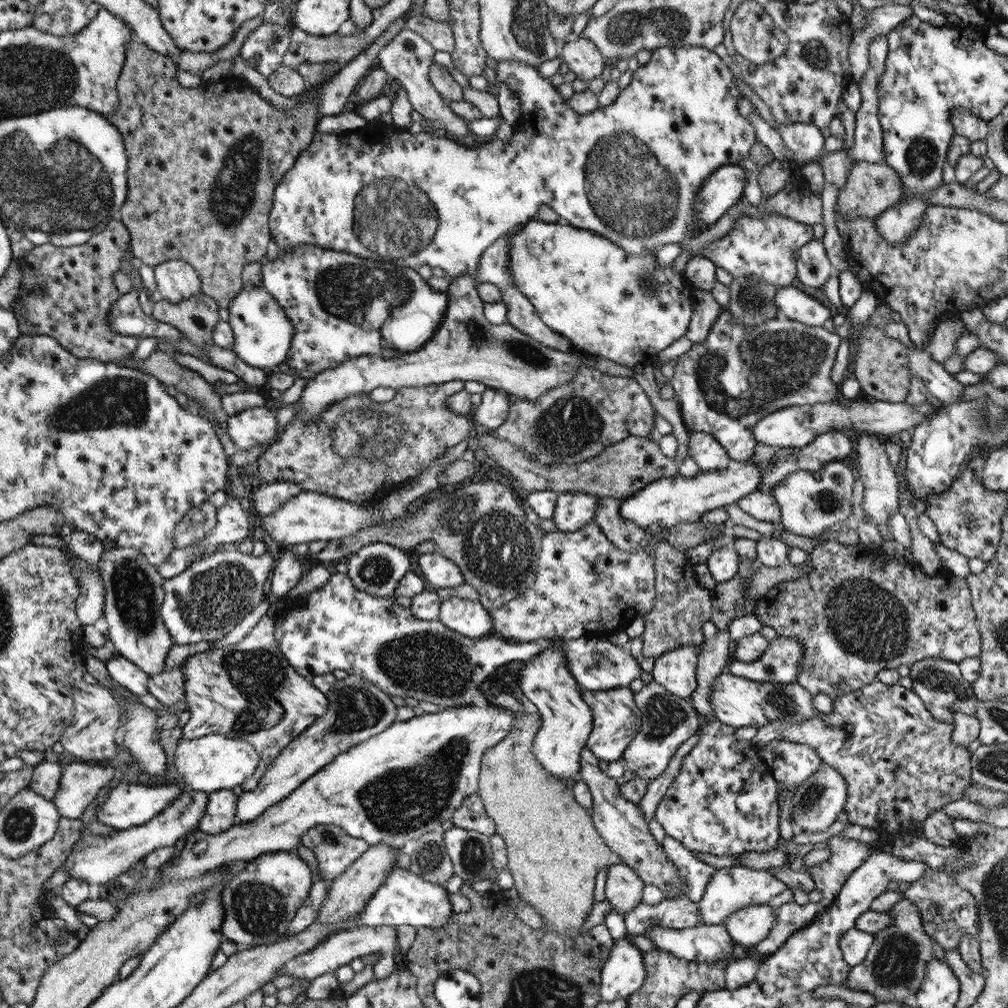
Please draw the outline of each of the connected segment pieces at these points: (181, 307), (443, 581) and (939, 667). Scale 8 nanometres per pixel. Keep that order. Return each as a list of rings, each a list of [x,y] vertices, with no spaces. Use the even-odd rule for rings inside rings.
[[[200,292],[179,303],[160,300],[153,305],[152,316],[176,327],[192,344],[212,343],[214,325],[220,321],[219,306],[210,296]]]
[[[436,552],[414,555],[415,570],[419,572],[429,589],[454,588],[465,584],[458,565]]]
[[[936,657],[924,658],[910,667],[909,677],[914,683],[913,691],[936,717],[936,722],[952,723],[958,712],[974,715],[977,698],[971,683],[962,677],[958,663]]]

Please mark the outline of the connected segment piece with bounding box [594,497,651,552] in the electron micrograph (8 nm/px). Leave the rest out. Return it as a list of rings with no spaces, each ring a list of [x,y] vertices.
[[[598,497],[594,520],[605,532],[605,536],[617,547],[625,552],[637,550],[642,543],[649,546],[651,536],[646,530],[620,515],[621,501],[612,497]]]

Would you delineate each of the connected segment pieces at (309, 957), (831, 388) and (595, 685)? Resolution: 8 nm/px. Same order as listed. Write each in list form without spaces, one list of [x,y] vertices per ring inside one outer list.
[[[394,926],[357,927],[344,932],[332,933],[332,935],[327,936],[327,938],[322,940],[313,950],[300,954],[285,962],[285,964],[276,971],[276,976],[288,974],[294,978],[308,978],[308,980],[313,981],[317,976],[328,974],[328,972],[334,973],[337,968],[351,965],[353,961],[363,956],[380,952],[383,958],[373,967],[373,979],[385,979],[390,976],[396,968],[393,951],[396,948],[398,949],[398,947],[396,941],[397,933],[394,928]]]
[[[721,307],[720,316],[706,340],[702,344],[693,344],[689,351],[677,358],[674,375],[669,379],[678,395],[677,409],[681,412],[683,425],[690,432],[710,434],[727,451],[730,459],[748,461],[757,446],[753,436],[755,425],[764,416],[782,408],[827,404],[841,399],[840,385],[834,384],[830,376],[840,342],[840,335],[824,327],[808,326],[784,316],[752,328],[736,324],[728,308]]]
[[[582,637],[564,641],[562,652],[568,662],[568,670],[580,688],[589,691],[605,691],[618,687],[628,687],[642,674],[638,659],[632,657],[628,647],[620,647],[608,640]]]

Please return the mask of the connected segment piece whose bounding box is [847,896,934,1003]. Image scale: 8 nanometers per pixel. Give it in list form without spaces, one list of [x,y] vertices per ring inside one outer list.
[[[904,896],[888,914],[893,918],[894,925],[874,934],[875,944],[870,948],[864,963],[851,967],[847,986],[872,993],[874,997],[878,997],[878,1002],[909,1003],[916,991],[920,991],[920,983],[926,975],[927,961],[934,958],[932,942],[923,930],[918,908]]]

